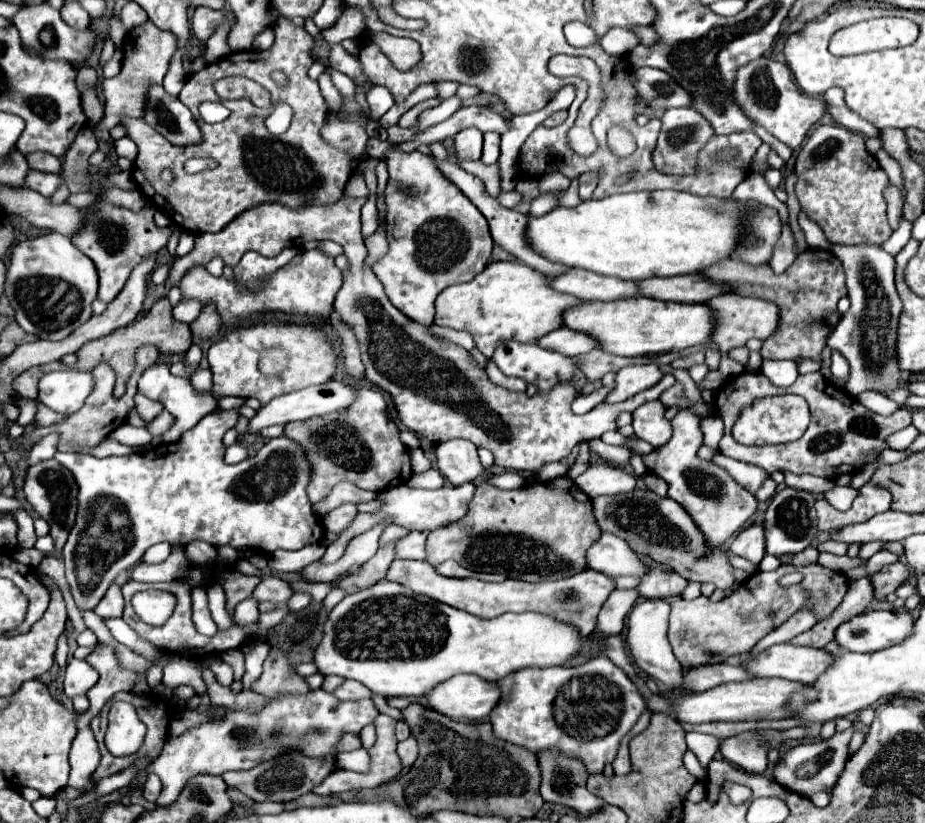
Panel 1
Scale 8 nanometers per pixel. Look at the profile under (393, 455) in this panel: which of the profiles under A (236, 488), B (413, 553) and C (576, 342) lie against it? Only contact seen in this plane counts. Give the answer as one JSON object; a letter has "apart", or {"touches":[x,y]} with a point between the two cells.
{"A":{"touches":[306,460]},"B":"apart","C":"apart"}

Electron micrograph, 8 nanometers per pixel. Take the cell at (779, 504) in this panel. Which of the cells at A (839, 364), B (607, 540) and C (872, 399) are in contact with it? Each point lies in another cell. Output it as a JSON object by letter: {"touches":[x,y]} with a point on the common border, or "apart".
{"A":"apart","B":"apart","C":"apart"}

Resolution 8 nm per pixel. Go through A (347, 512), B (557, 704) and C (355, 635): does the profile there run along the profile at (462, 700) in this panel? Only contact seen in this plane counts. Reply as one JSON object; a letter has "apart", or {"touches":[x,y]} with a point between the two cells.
{"A":"apart","B":{"touches":[498,701]},"C":{"touches":[460,673]}}

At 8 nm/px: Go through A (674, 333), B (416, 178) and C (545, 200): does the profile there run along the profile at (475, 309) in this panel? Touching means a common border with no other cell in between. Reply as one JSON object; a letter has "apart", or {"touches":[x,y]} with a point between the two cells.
{"A":{"touches":[566,309]},"B":{"touches":[452,285]},"C":"apart"}

